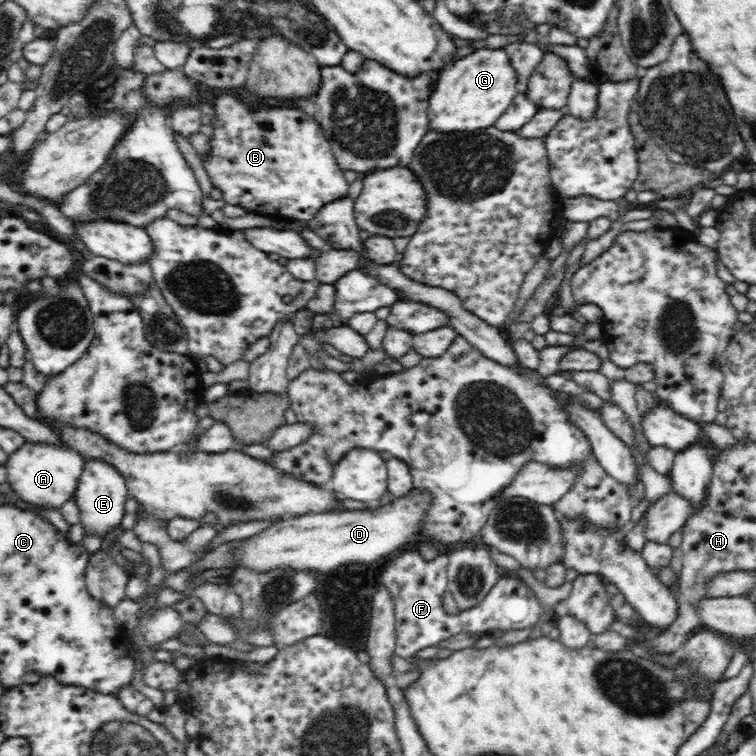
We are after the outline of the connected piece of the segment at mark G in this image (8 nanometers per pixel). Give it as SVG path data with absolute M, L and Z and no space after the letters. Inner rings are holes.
M488 47L475 49L472 54L456 60L450 67L440 71L437 83L433 84L432 94L429 96L427 110L429 130L442 134L454 132L476 132L476 130L494 127L494 122L506 112L512 104L513 98L521 91L516 71L510 63L510 56L506 50L490 49Z

